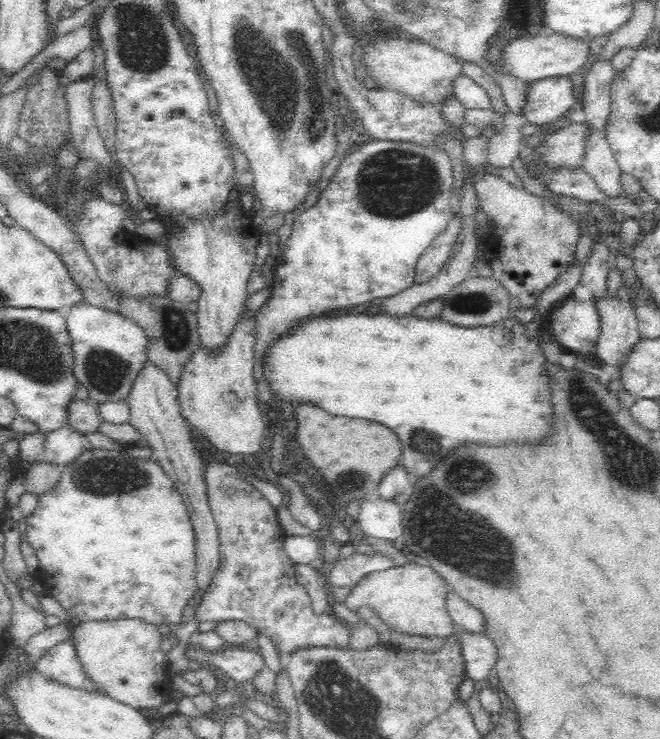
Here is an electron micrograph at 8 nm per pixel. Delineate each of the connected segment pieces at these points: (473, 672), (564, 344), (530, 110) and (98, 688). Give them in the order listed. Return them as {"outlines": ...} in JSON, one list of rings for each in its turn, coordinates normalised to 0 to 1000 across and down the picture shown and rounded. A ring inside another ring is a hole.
{"outlines":[[[[706,857],[702,866],[705,866],[702,880],[706,886],[708,915],[724,923],[736,922],[758,893],[752,870],[736,858]]],[[[856,406],[832,429],[838,456],[850,471],[886,484],[903,475],[911,433],[905,413],[897,407]]],[[[864,101],[806,110],[795,143],[800,166],[827,171],[873,141],[873,122]]],[[[111,847],[103,850],[100,863],[85,869],[76,880],[61,890],[61,896],[50,904],[61,913],[85,922],[86,924],[103,927],[114,932],[121,932],[135,938],[152,938],[164,940],[156,926],[144,923],[130,900],[124,897],[117,884],[114,858]]]]}

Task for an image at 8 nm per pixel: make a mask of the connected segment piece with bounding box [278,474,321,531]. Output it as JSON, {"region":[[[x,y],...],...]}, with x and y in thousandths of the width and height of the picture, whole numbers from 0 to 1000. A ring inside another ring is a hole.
{"region":[[[424,641],[421,650],[424,651],[421,656],[433,667],[432,683],[442,696],[442,700],[470,719],[485,716],[485,696],[482,696],[482,690],[464,674],[452,652],[445,652],[445,650],[439,650],[439,647],[433,647],[427,641]]]}

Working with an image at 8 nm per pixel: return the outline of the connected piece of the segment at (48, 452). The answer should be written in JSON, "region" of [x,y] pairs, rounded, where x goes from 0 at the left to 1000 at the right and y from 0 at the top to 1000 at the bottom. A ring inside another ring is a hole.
{"region":[[[102,579],[71,586],[67,613],[61,622],[92,633],[112,627],[129,609],[124,591],[120,585]]]}

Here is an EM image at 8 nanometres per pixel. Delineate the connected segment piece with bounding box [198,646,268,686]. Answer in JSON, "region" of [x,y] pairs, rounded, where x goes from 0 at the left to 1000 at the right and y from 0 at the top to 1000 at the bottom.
{"region":[[[361,874],[347,876],[341,881],[306,884],[300,888],[303,900],[335,904],[348,917],[361,923],[361,928],[406,905],[397,882],[368,880]]]}

